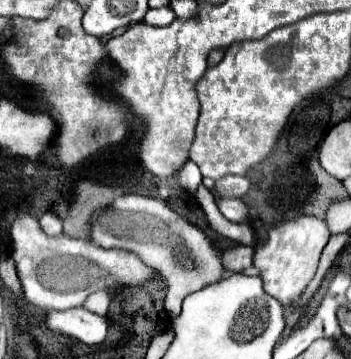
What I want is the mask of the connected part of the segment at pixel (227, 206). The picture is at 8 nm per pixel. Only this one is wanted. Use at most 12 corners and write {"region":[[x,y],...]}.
{"region":[[220,198],[218,208],[230,222],[246,222],[240,198]]}

